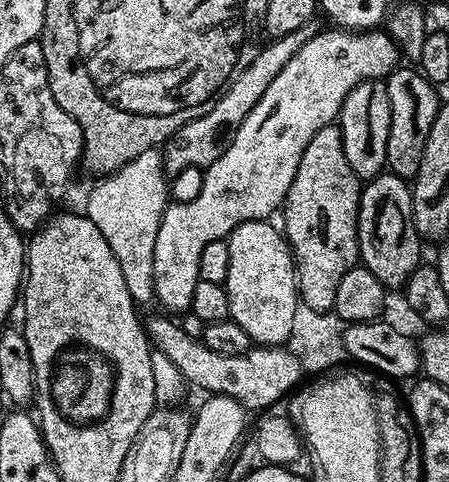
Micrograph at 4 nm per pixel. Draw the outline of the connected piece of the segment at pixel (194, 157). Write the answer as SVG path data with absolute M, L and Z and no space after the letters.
M316 20L308 21L303 23L303 27L299 27L299 31L291 31L291 35L274 37L268 43L262 44L257 50L255 59L251 59L251 67L247 67L247 71L240 73L239 79L231 83L227 95L223 95L223 99L219 99L219 103L215 103L215 107L211 107L207 115L199 115L199 119L191 119L191 123L187 123L182 129L177 129L170 135L163 146L165 173L172 175L172 173L181 173L184 169L193 169L196 165L201 165L200 167L212 165L219 152L217 136L220 135L221 128L224 125L236 127L243 119L247 119L251 107L255 107L255 103L263 99L263 91L267 91L267 87L275 83L275 75L279 75L279 71L283 71L283 67L291 63L295 51L299 51L303 43L310 41L319 32L317 24Z

